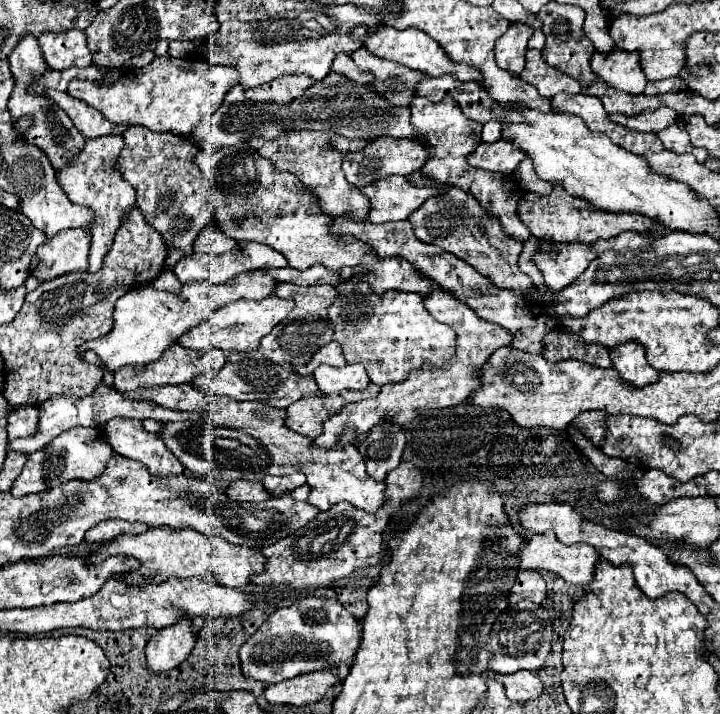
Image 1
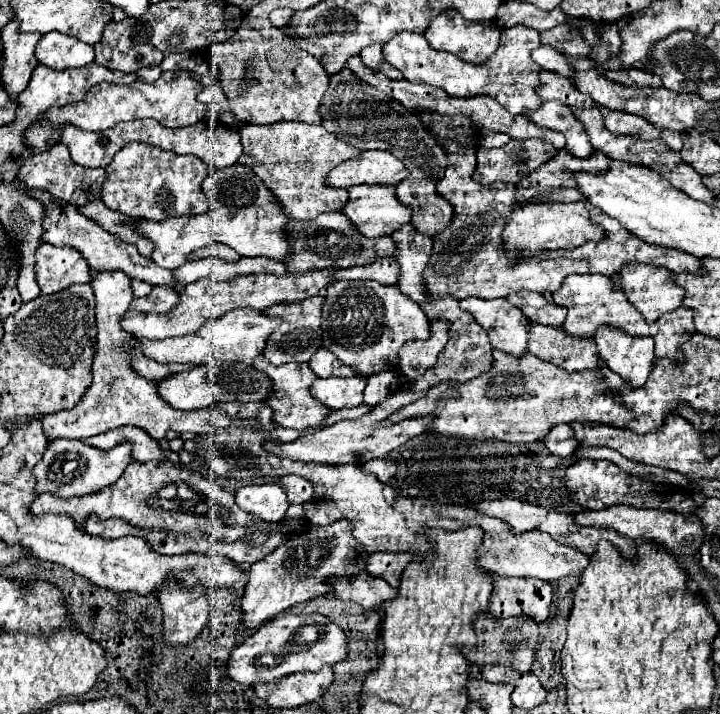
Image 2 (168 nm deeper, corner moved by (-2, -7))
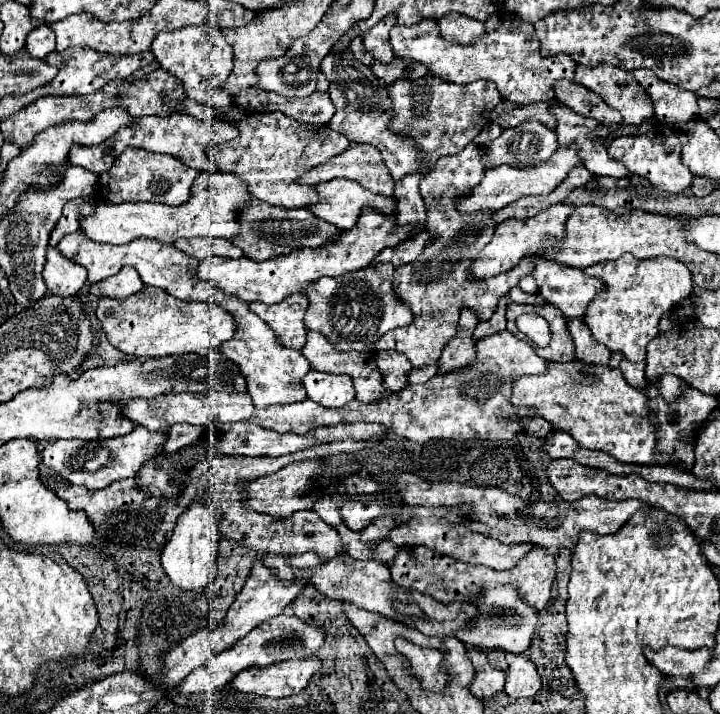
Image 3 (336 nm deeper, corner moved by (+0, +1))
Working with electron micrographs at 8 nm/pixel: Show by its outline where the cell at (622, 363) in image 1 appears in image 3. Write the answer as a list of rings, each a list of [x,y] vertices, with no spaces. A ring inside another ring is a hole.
[[[627,253],[619,259],[601,261],[583,271],[587,275],[603,279],[603,283],[607,285],[607,291],[595,297],[583,321],[589,325],[593,337],[599,343],[609,347],[611,351],[621,353],[633,363],[645,361],[647,343],[659,335],[661,315],[683,301],[693,287],[689,269],[677,259],[663,255],[653,259],[637,259]]]

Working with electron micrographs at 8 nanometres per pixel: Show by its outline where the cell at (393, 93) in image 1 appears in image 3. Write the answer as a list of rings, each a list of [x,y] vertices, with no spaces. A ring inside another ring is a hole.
[[[387,17],[381,19],[371,31],[367,31],[363,35],[363,43],[365,49],[381,63],[391,63],[393,53],[391,53],[391,45],[389,45],[389,29],[395,25],[395,17]]]

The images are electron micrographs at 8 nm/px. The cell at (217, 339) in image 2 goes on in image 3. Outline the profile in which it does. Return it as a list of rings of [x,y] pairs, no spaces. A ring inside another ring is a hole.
[[[149,285],[123,301],[101,297],[95,313],[103,325],[103,331],[107,333],[107,341],[125,355],[135,357],[165,357],[187,353],[203,355],[210,349],[221,347],[237,333],[235,315],[223,307],[203,301],[181,301],[163,289]]]

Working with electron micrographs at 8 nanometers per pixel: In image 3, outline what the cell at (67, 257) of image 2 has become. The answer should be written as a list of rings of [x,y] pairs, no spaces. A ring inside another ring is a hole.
[[[49,247],[43,279],[49,293],[67,297],[67,295],[75,295],[83,287],[83,283],[87,281],[87,269],[67,259],[63,253],[59,253],[59,249]]]

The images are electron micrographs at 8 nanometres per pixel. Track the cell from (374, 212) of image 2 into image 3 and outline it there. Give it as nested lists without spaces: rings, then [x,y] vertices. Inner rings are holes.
[[[335,179],[317,185],[317,193],[319,193],[319,201],[311,203],[309,209],[319,219],[337,225],[341,231],[355,227],[363,209],[369,207],[381,211],[379,209],[381,201],[387,201],[387,207],[383,207],[385,211],[381,211],[383,217],[391,217],[393,211],[397,215],[397,199],[385,199],[381,195],[375,195],[351,179]]]

